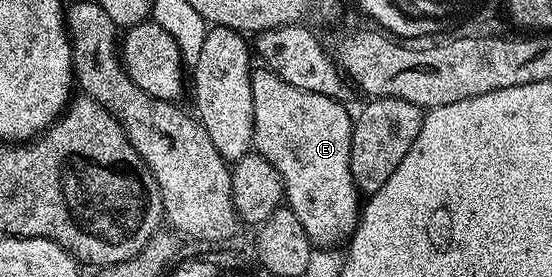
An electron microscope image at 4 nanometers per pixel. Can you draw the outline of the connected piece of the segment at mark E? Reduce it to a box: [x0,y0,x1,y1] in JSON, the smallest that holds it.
[252,71,360,249]

